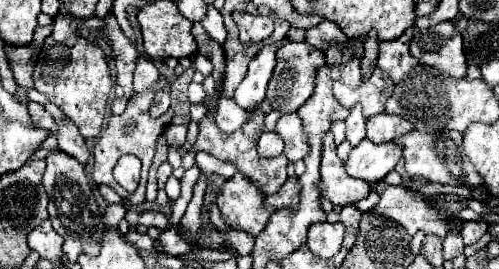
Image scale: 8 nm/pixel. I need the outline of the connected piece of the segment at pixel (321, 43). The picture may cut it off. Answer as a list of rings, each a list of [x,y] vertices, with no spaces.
[[[322,20],[318,26],[306,30],[306,42],[312,44],[312,46],[316,46],[318,50],[326,50],[334,42],[346,44],[348,38],[342,34],[342,30],[334,22]]]

